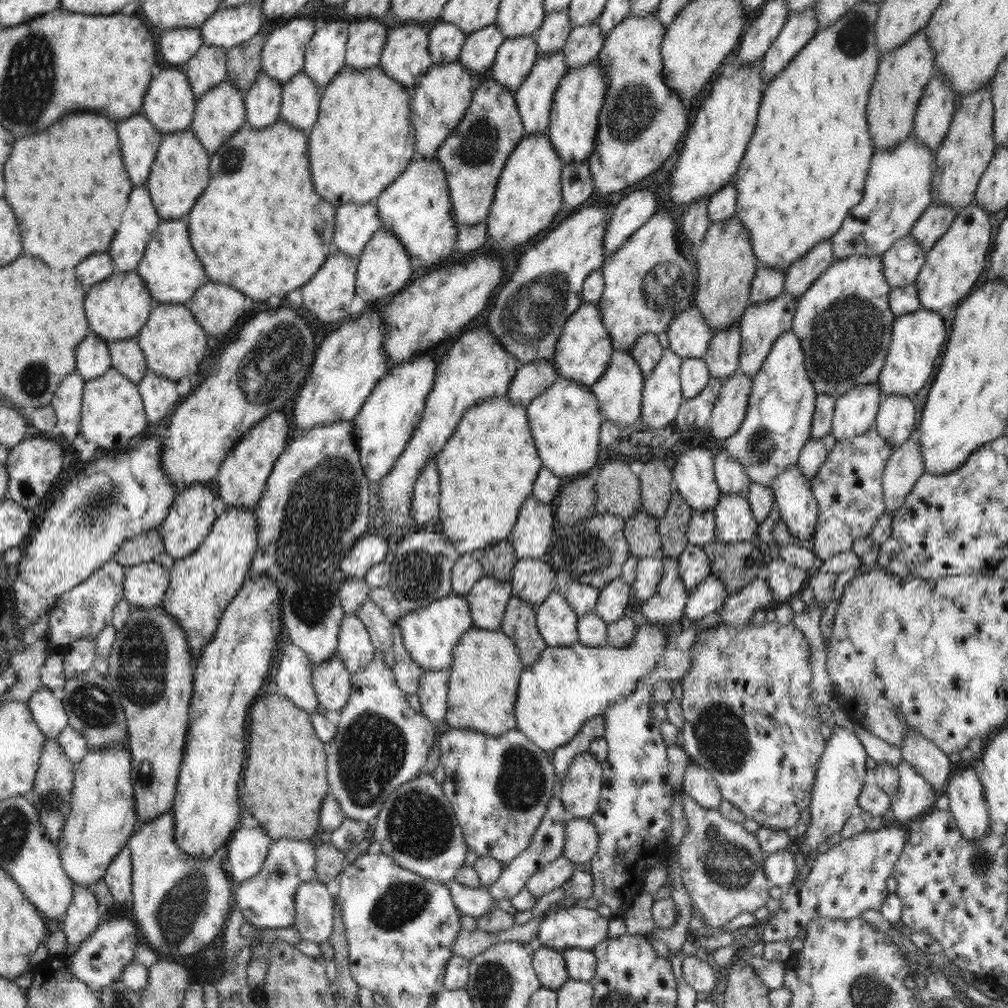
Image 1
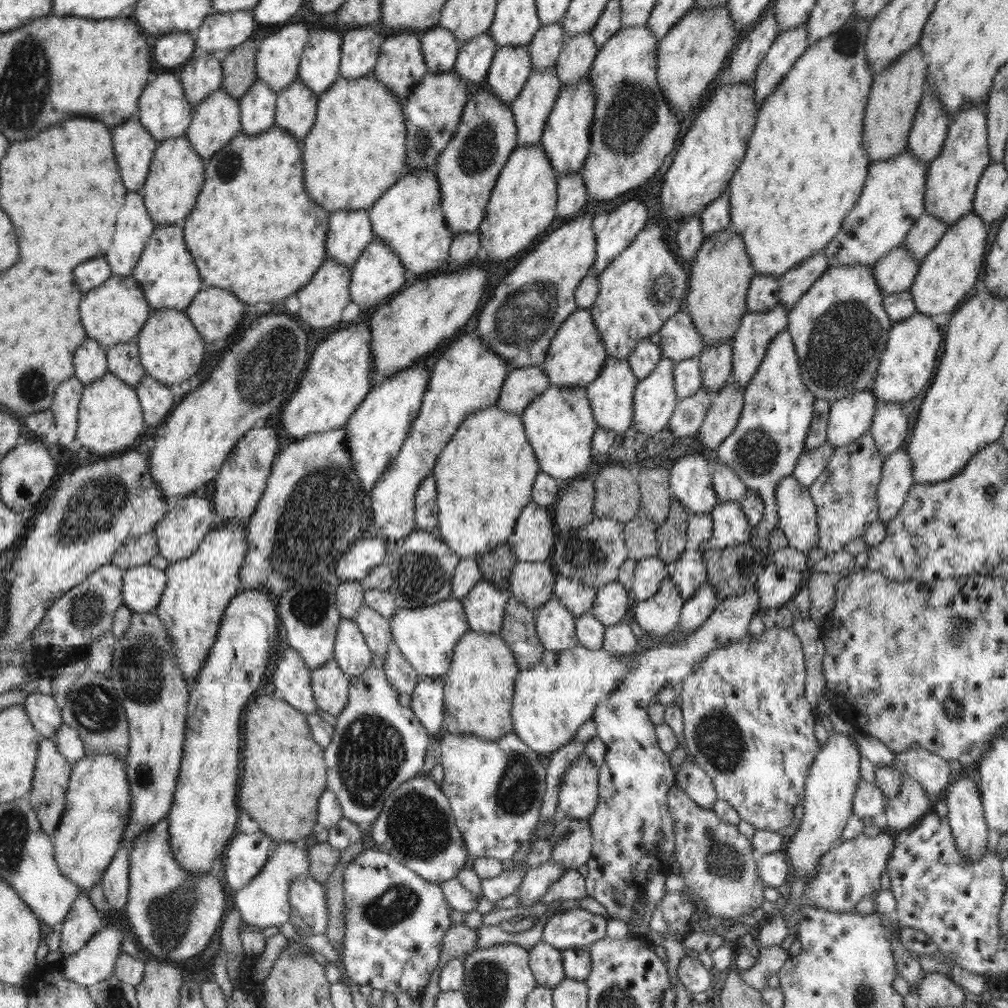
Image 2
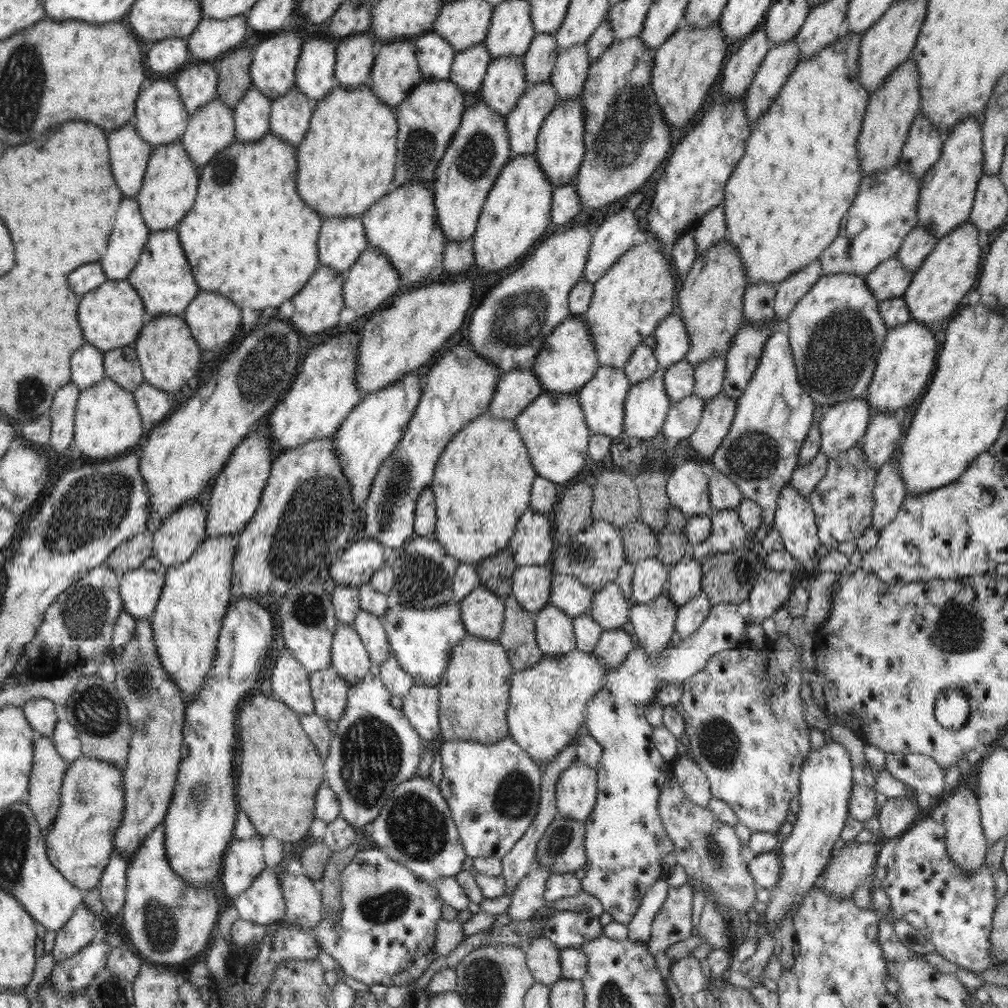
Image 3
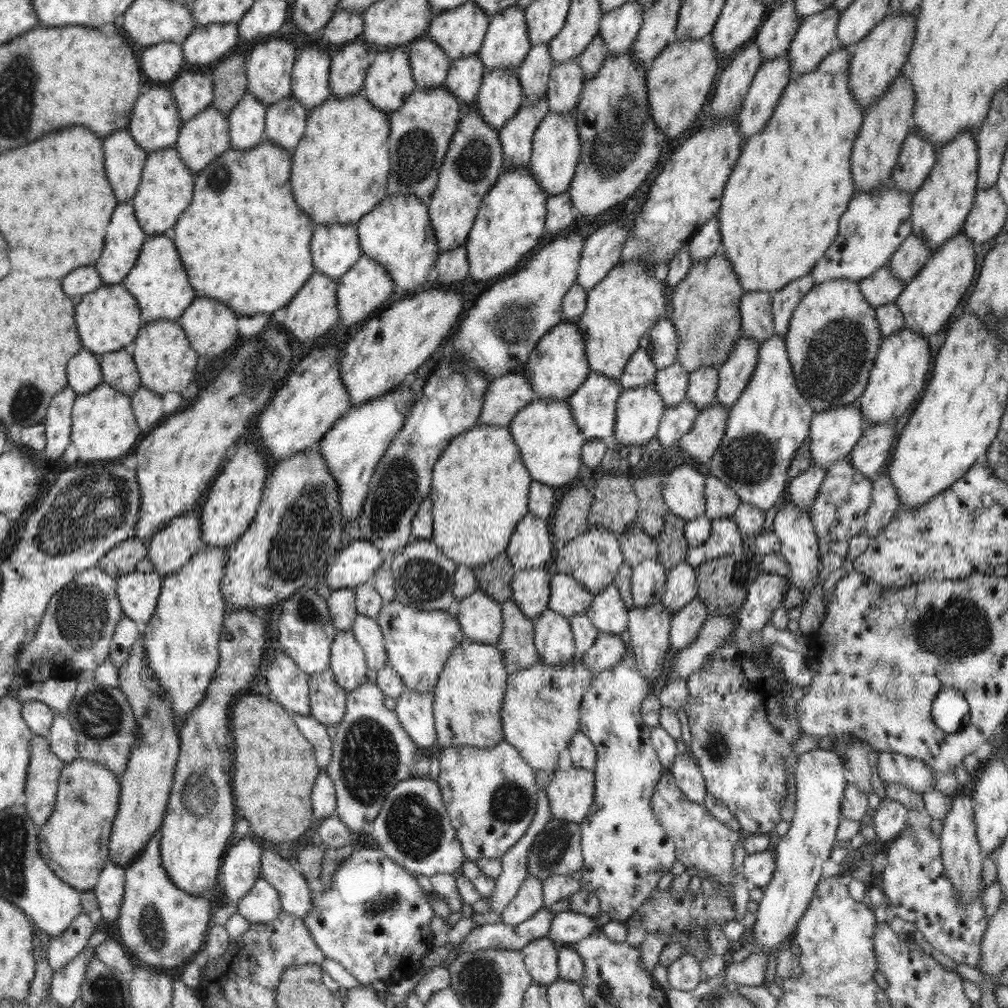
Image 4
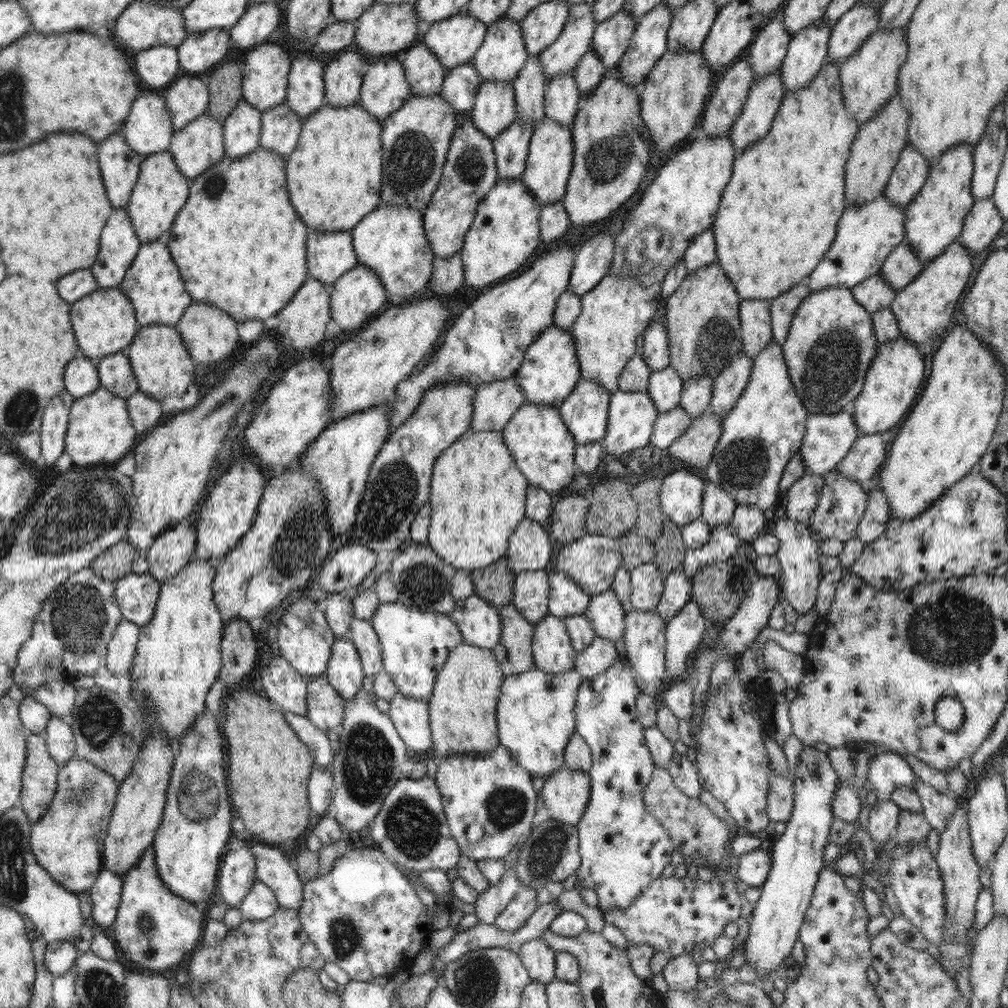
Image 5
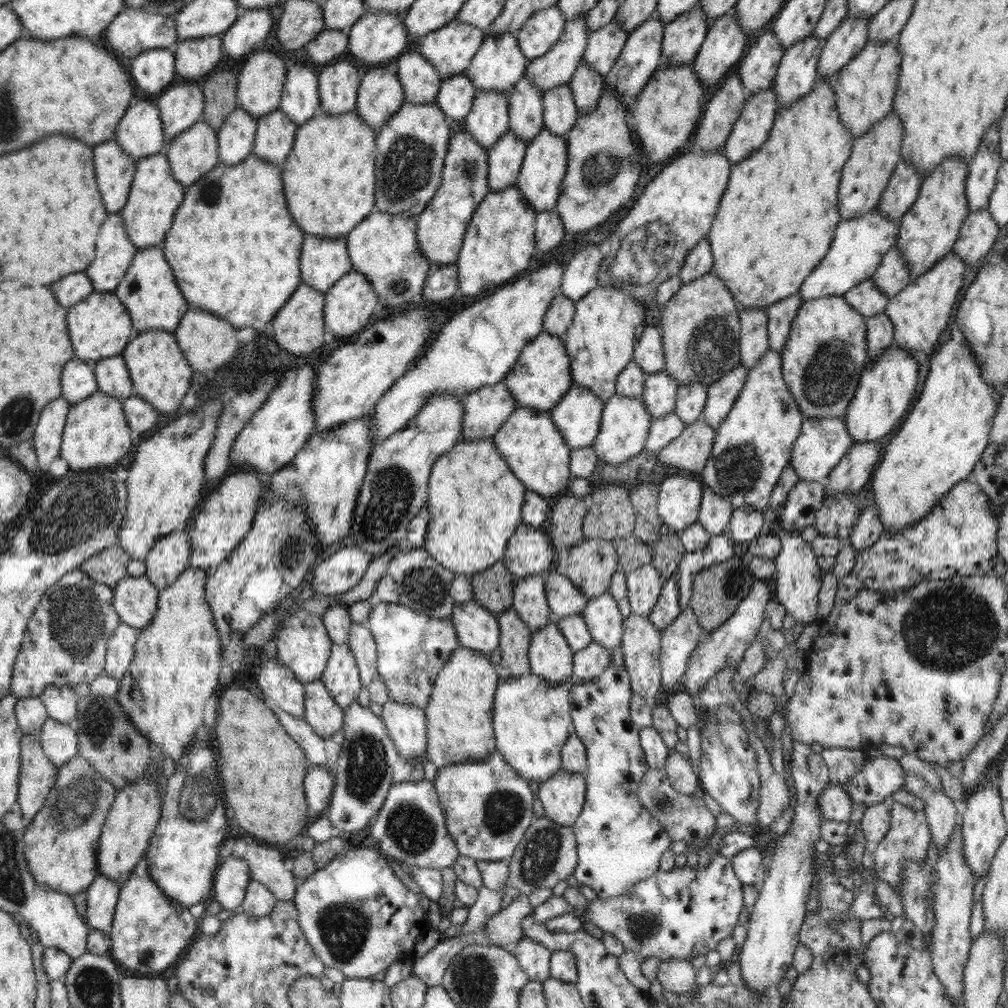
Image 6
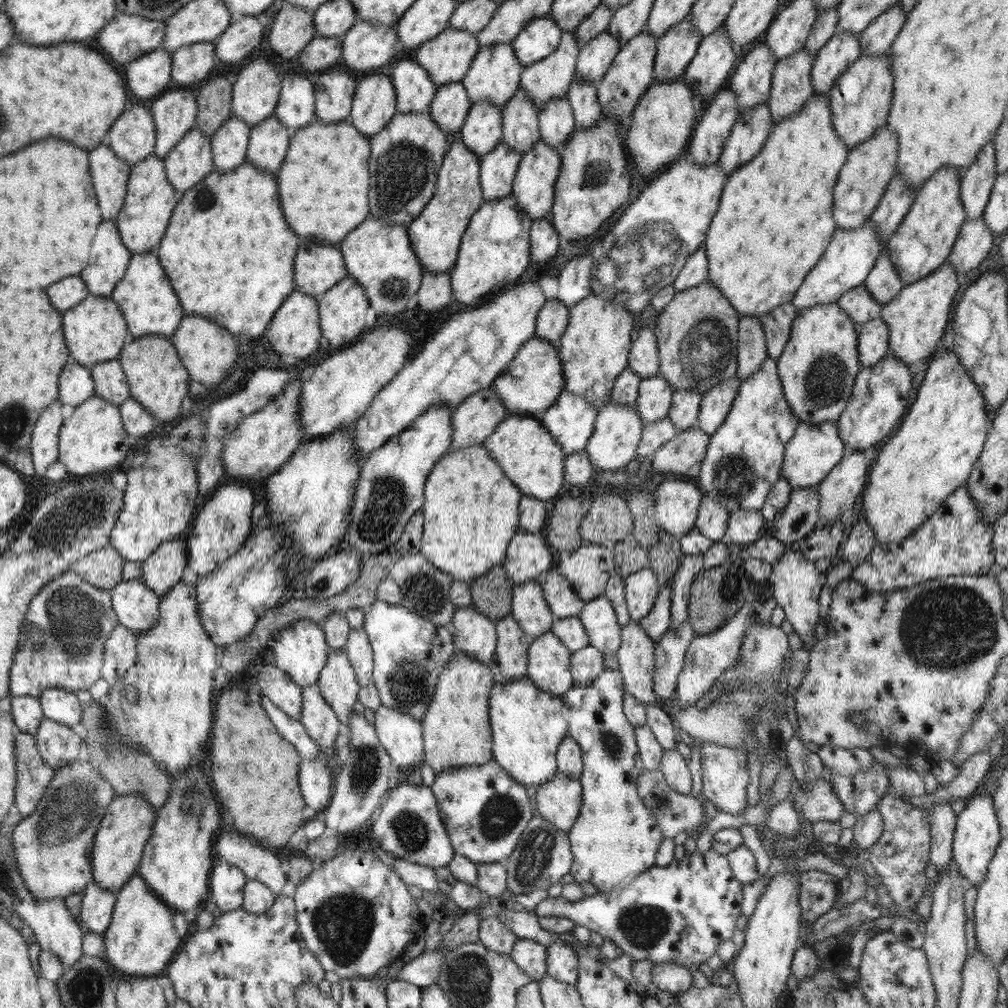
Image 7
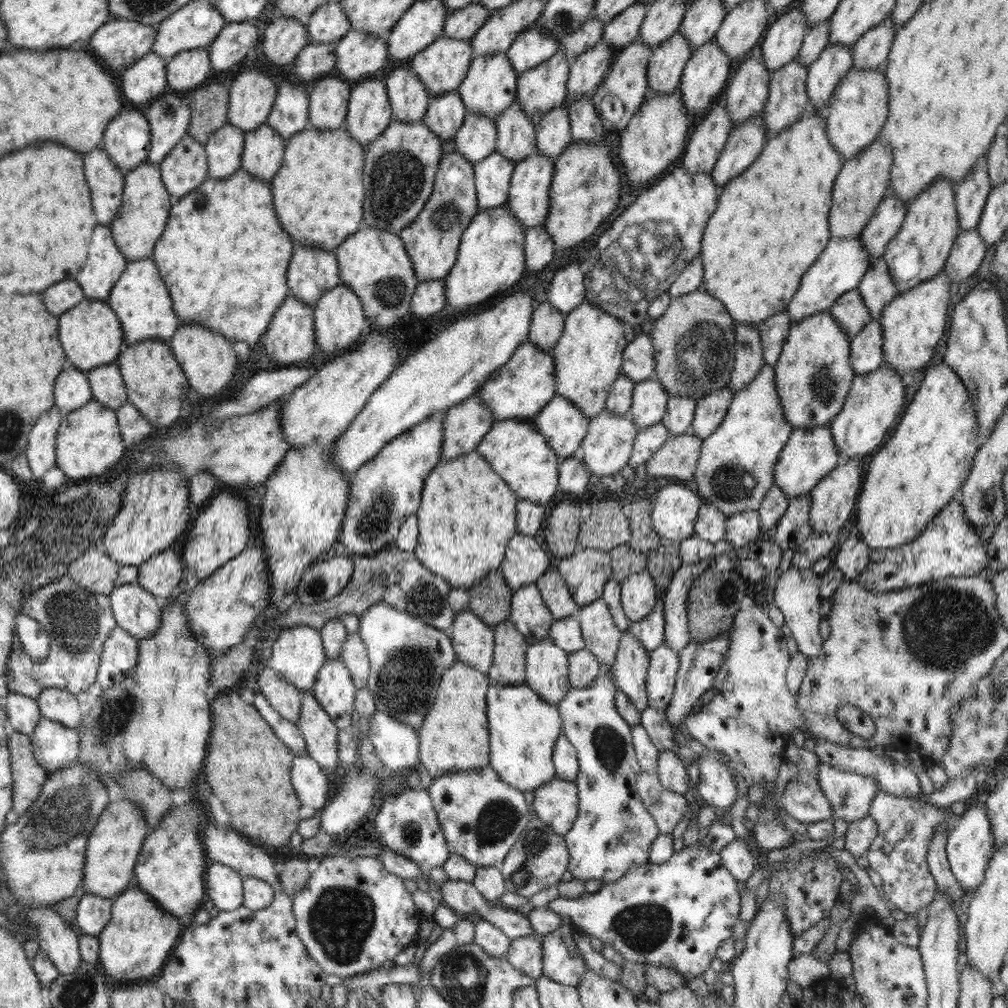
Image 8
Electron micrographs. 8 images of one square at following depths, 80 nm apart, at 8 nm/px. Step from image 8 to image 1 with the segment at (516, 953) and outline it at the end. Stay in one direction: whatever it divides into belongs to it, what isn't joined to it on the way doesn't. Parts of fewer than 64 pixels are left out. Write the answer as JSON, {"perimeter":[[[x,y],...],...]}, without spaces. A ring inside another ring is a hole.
{"perimeter":[[[536,944],[532,966],[542,987],[556,991],[569,979],[564,957],[554,949]]]}

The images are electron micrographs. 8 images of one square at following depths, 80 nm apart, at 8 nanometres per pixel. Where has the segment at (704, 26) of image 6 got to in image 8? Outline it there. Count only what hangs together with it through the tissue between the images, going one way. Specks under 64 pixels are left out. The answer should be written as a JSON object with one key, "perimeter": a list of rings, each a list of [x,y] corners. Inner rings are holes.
{"perimeter":[[[676,31],[668,40],[656,46],[648,61],[646,76],[650,93],[675,92],[683,75],[683,68],[691,57],[692,50],[688,40]]]}

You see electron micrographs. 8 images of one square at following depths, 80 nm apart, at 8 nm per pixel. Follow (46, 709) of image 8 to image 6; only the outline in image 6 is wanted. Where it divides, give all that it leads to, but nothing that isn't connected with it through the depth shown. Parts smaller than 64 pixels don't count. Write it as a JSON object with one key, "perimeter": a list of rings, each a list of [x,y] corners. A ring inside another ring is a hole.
{"perimeter":[[[48,684],[39,699],[48,707],[47,715],[50,718],[67,725],[72,719],[77,718],[78,696],[75,694],[75,689],[68,684],[66,686]]]}

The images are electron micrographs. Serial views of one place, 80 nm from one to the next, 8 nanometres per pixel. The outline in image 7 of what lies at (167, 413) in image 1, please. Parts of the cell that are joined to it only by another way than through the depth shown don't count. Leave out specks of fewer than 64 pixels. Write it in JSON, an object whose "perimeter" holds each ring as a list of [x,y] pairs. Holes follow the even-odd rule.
{"perimeter":[[[132,398],[120,403],[119,411],[130,442],[150,434],[154,430],[154,425],[158,424],[158,421]]]}

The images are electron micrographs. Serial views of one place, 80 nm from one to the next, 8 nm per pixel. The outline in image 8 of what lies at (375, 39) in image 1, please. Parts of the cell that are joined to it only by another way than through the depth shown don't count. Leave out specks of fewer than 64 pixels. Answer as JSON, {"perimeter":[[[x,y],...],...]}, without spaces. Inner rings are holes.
{"perimeter":[[[328,76],[314,80],[309,93],[308,128],[336,130],[345,124],[352,84],[340,77]]]}

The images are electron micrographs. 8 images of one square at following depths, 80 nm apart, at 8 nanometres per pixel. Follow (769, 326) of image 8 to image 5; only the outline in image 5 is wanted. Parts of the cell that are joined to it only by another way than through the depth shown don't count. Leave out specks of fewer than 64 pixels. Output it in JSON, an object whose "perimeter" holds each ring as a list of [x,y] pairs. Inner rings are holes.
{"perimeter":[[[804,277],[788,292],[770,300],[773,342],[780,347],[787,340],[790,324],[796,315],[798,306],[810,294],[807,282],[808,277]]]}

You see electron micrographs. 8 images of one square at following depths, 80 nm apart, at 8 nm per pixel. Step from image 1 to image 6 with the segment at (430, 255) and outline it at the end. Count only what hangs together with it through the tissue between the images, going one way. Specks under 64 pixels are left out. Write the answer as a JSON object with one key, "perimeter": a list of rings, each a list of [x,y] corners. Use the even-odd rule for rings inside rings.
{"perimeter":[[[372,211],[364,220],[361,220],[345,237],[348,246],[348,256],[352,261],[353,269],[361,272],[372,285],[374,292],[379,296],[379,302],[384,312],[394,311],[412,301],[416,294],[420,295],[431,262],[423,255],[417,241],[416,216],[404,218],[394,216],[389,212]]]}

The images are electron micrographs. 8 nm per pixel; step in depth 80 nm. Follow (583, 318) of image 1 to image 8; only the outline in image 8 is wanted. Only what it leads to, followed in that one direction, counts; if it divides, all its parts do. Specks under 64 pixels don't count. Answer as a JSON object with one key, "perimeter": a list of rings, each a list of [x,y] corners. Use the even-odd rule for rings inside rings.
{"perimeter":[[[526,342],[516,348],[510,360],[499,371],[494,372],[477,389],[483,403],[493,412],[494,420],[532,420],[556,392],[556,369],[550,351],[538,349],[536,345]]]}

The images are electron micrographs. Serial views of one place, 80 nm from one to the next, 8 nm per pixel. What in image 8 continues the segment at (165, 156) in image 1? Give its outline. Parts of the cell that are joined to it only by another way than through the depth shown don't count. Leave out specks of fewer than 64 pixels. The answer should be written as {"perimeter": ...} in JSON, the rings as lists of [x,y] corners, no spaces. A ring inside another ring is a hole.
{"perimeter":[[[146,160],[125,174],[122,204],[109,227],[115,245],[127,260],[151,258],[156,241],[164,232],[169,210],[175,202],[164,186],[158,164],[150,164]]]}

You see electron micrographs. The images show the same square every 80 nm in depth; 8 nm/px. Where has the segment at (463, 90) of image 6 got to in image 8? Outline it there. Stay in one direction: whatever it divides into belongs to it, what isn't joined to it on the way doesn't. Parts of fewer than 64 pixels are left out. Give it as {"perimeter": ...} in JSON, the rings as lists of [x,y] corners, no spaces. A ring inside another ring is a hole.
{"perimeter":[[[452,90],[428,101],[422,121],[442,142],[446,142],[456,136],[467,112],[459,92]]]}

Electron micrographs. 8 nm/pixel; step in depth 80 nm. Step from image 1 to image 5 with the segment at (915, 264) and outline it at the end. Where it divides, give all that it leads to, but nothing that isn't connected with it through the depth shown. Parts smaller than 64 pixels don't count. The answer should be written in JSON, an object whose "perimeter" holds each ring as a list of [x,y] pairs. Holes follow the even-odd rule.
{"perimeter":[[[879,273],[860,281],[851,291],[854,300],[864,306],[864,309],[870,314],[889,308],[898,292]]]}

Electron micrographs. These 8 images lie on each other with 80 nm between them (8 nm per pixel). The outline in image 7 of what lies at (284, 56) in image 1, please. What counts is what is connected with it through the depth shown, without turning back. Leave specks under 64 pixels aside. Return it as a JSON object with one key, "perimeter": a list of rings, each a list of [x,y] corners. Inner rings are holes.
{"perimeter":[[[267,57],[248,63],[232,85],[232,110],[248,126],[274,115],[281,89],[280,72]]]}

